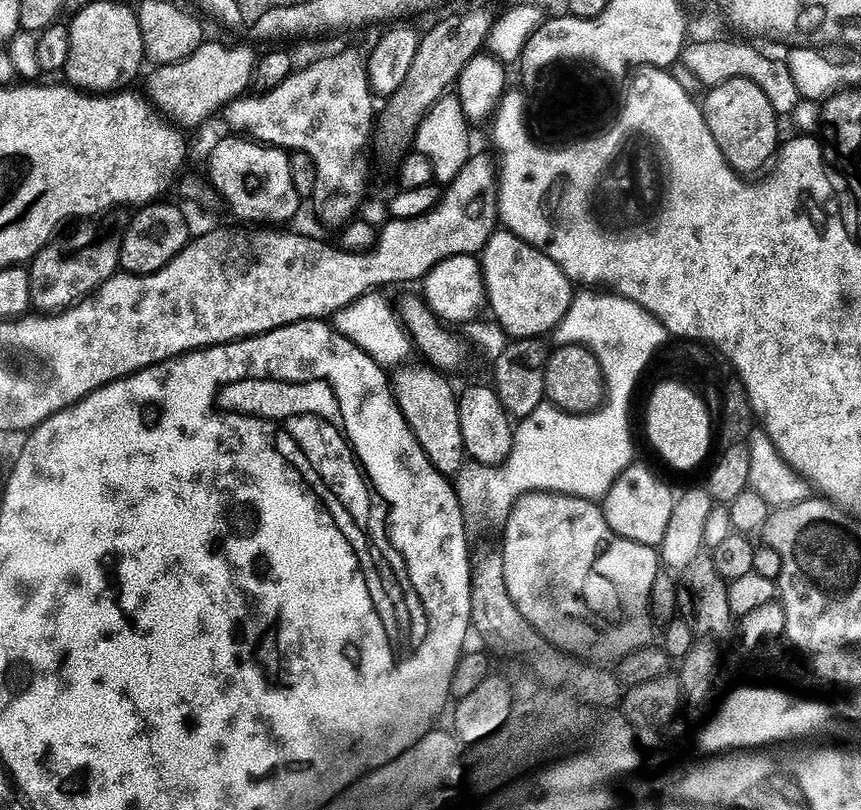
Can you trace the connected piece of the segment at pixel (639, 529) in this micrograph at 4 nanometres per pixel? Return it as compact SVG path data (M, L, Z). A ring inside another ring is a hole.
M631 466L621 473L611 490L605 494L602 509L608 527L613 528L617 535L652 546L665 533L673 501L674 492L672 494L650 469Z

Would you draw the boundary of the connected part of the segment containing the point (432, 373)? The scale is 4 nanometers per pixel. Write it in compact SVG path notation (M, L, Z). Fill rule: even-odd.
M397 367L396 376L394 372L390 380L392 394L396 397L396 405L400 407L408 428L430 458L432 465L443 476L456 478L456 475L464 468L464 460L466 461L457 393L452 393L447 375L436 370L429 370L427 367L424 367L425 369L408 367Z

